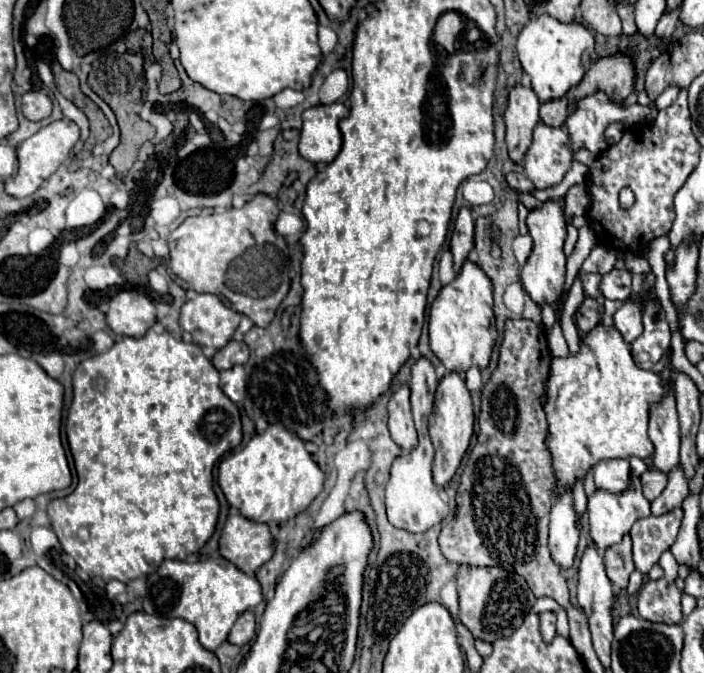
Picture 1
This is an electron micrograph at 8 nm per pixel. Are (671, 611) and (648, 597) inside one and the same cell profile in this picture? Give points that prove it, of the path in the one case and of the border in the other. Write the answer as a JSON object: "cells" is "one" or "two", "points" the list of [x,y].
{"cells":"one","points":[[649,596]]}

